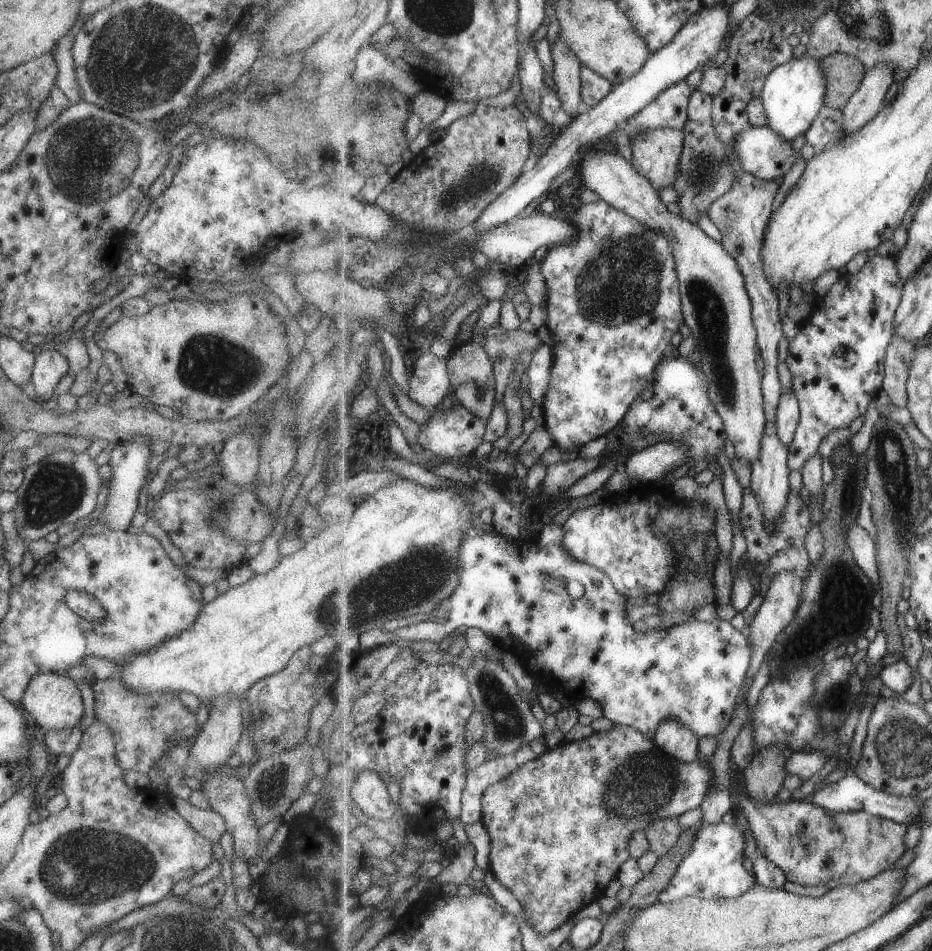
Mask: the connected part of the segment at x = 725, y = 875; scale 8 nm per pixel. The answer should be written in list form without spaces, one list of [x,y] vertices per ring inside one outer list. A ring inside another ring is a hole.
[[[704,824],[697,841],[690,848],[688,856],[681,864],[676,878],[660,895],[663,903],[673,903],[686,897],[701,899],[738,898],[746,894],[755,884],[754,874],[747,874],[743,866],[745,854],[745,832],[737,824]]]

